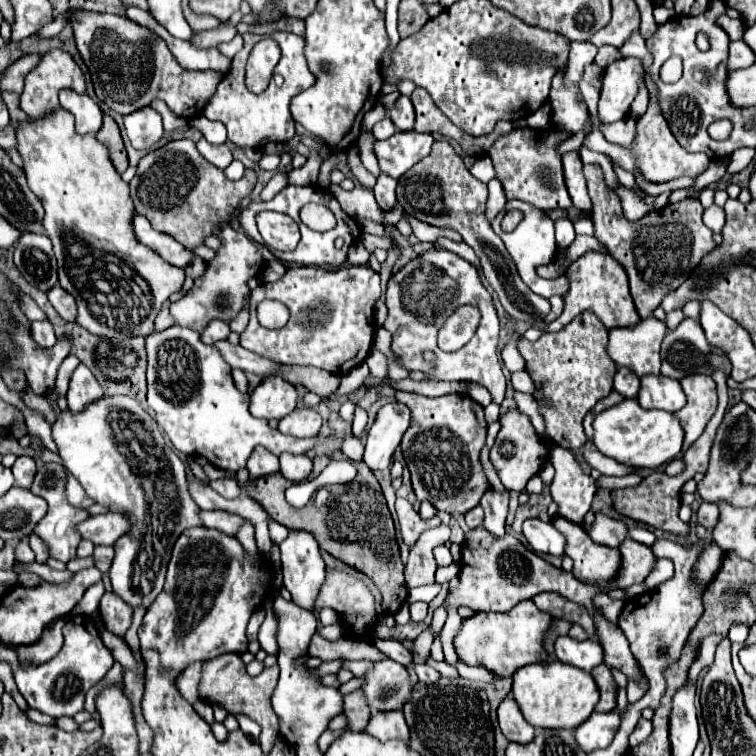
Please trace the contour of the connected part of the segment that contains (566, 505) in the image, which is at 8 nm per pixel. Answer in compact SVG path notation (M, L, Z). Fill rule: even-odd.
M560 446L550 450L550 462L556 468L554 482L550 486L552 498L558 504L558 514L570 522L582 524L584 514L590 510L596 494L596 480L586 474L576 456Z

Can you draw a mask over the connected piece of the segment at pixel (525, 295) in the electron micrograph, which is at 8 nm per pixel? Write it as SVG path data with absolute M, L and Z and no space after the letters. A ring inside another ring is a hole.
M436 140L432 146L432 152L398 180L396 196L398 196L398 204L404 208L404 212L408 216L414 216L432 226L450 226L462 234L462 240L480 258L480 266L482 266L486 280L490 282L490 286L498 294L504 310L512 318L532 324L536 320L542 320L550 312L550 302L546 298L534 294L522 282L510 254L504 248L504 242L494 234L494 230L486 222L486 218L484 218L486 198L488 198L486 184L476 180L468 172L462 158L456 154L456 150L446 140Z

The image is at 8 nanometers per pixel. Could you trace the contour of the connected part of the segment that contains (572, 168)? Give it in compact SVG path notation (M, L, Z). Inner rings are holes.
M576 152L564 154L562 156L562 164L564 164L564 178L566 178L566 186L570 192L570 198L574 202L574 206L578 210L590 210L590 198L586 192L586 180L582 174L582 162L578 158Z

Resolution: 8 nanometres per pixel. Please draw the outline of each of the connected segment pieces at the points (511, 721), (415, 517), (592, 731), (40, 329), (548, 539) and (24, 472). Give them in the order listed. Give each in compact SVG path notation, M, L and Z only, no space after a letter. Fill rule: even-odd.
M508 694L500 706L498 706L498 722L500 722L500 730L502 734L510 740L510 742L518 742L518 744L528 744L534 734L536 728L532 728L526 718L522 716L520 708L514 702L514 696Z
M404 498L396 500L396 510L402 540L406 546L414 546L414 542L420 538L422 532L436 528L440 524L438 516L434 516L432 520L422 519L410 502Z
M618 710L610 712L592 712L586 722L582 722L574 732L580 748L584 752L592 752L596 748L606 748L620 726Z
M44 320L44 322L32 322L32 324L30 324L30 330L32 330L34 342L36 342L40 348L50 348L50 346L54 346L56 336L54 336L52 324L50 324L48 320Z
M538 518L526 520L524 522L524 536L534 552L564 556L566 538L550 522L542 522Z
M18 456L14 466L12 466L12 472L14 472L16 486L28 490L32 486L34 474L36 474L36 462L34 462L34 458L32 456Z

